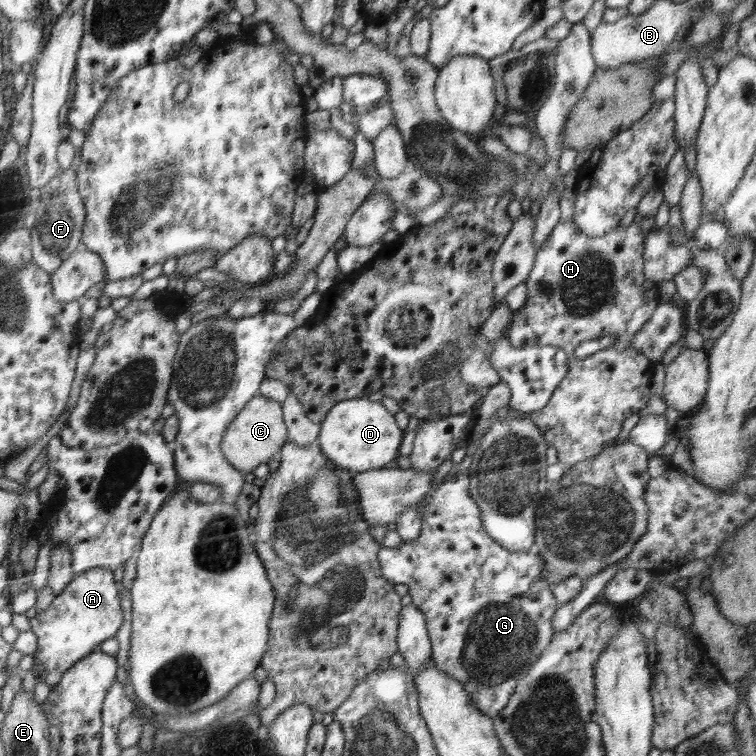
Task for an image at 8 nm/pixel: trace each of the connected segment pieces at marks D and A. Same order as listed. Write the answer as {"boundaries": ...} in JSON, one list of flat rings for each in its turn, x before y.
{"boundaries":[[[368,397,341,400,328,411,320,426,316,442,321,452,348,472,356,474,382,469,398,458,404,430,396,425,394,415,380,401,370,401]],[[96,567,75,575,46,610,28,619,30,630,38,637,34,652,38,677,50,684,51,688,62,680,62,675,78,660,99,648,107,638,116,635,123,622,119,591,113,571]]]}

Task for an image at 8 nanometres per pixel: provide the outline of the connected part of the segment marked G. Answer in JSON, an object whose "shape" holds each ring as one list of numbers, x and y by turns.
{"shape":[[469,472,449,476,427,498,421,518,420,535,414,541,402,541,398,547,382,547,378,562,382,576,395,584,408,586,412,604,425,616,431,640,431,656,440,667,456,679,481,713,494,718,508,704,519,680,540,658,553,637,552,616,559,603,552,595,552,584,544,577,544,559,532,548,512,551,502,547,483,530,480,508,469,494]]}

